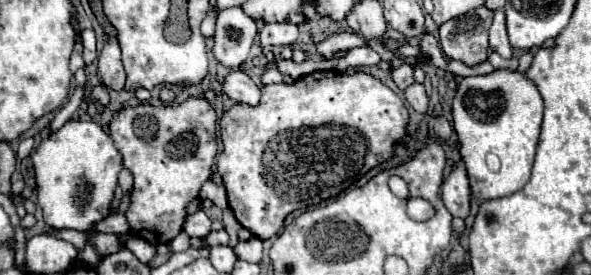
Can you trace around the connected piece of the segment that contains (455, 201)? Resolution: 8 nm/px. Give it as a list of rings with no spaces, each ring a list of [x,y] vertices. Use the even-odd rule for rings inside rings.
[[[462,160],[452,166],[450,176],[442,182],[442,202],[452,216],[466,218],[470,214],[470,182]]]

